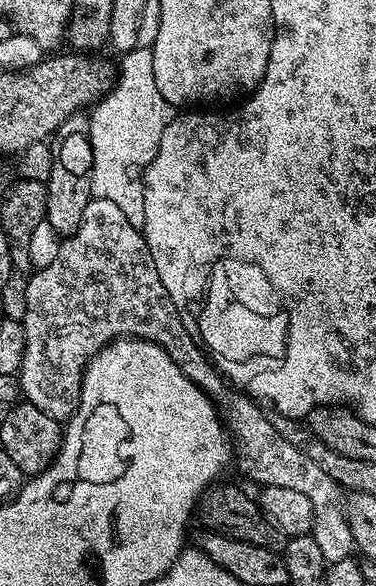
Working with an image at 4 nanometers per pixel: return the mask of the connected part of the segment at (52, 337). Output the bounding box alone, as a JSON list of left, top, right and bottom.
[16,198,355,565]

